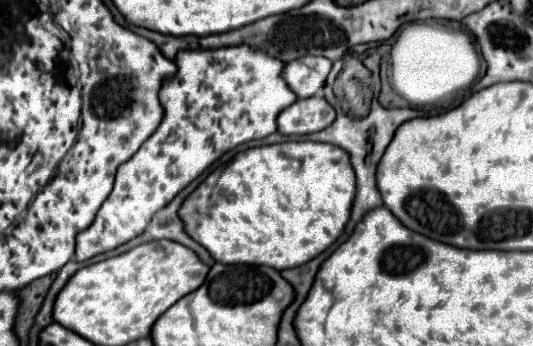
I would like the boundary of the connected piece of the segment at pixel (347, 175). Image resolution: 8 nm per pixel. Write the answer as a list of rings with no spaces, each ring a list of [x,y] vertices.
[[[288,141],[246,149],[226,165],[212,171],[184,201],[180,207],[180,219],[184,221],[188,235],[204,245],[216,261],[226,265],[268,265],[282,271],[288,267],[300,267],[318,257],[342,235],[350,219],[354,197],[354,169],[344,149],[328,143]]]

